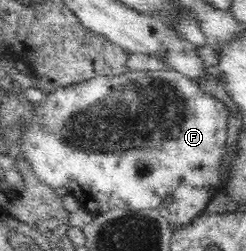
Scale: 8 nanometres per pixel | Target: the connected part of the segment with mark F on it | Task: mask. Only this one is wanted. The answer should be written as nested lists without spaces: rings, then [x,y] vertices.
[[[171,68],[169,70],[127,71],[119,76],[96,76],[80,83],[45,92],[41,103],[34,105],[32,121],[29,121],[22,128],[19,147],[33,169],[34,175],[41,183],[51,186],[53,190],[58,188],[68,189],[69,194],[77,197],[85,210],[91,215],[106,214],[114,209],[158,210],[160,216],[163,216],[169,226],[174,229],[193,221],[193,218],[197,218],[222,189],[221,160],[223,160],[223,154],[225,154],[228,115],[227,106],[220,99],[213,97],[210,93],[205,93],[195,81]]]

